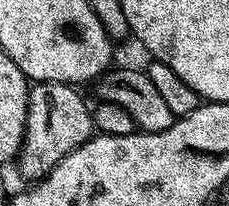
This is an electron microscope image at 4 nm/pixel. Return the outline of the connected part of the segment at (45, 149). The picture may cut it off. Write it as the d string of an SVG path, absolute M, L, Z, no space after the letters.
M38 82L31 87L22 148L17 154L18 168L26 182L47 176L72 150L95 135L91 105L82 101L77 87L68 84Z

